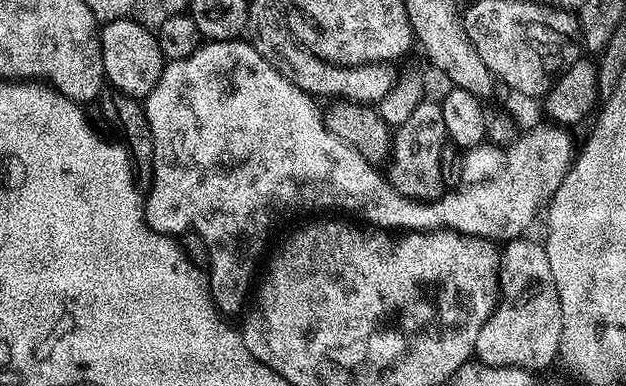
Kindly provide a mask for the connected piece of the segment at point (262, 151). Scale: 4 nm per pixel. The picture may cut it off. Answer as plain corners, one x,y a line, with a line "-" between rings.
237,39
234,41
208,41
201,44
200,48
193,51
186,59
168,61
165,64
162,75
158,83
154,83
154,91
143,102
146,111
146,119
150,127
152,136
152,146
154,147
154,159
152,160
152,186
144,197
144,222
149,229
156,233
167,233
169,235
183,235
189,231
196,233
206,243
208,252
208,263
206,266
206,276
208,279
208,289
212,293
212,298
216,308
221,314
236,313
240,308
245,308
244,300
249,300
250,290
257,280
256,268
260,265
260,256
264,253
264,248
268,245
268,236
272,233
272,228
276,225
276,217
283,213
312,213
315,209
341,209
344,213
357,213
361,217
361,222
375,227
380,231
411,231
422,233
433,229
454,229
458,233
465,233
471,237
481,237
493,243
507,243
523,237
529,232
528,228
532,225
532,220
536,217
536,212
540,208
545,208
546,202
552,199
558,187
562,183
564,176
568,174
574,160
574,145
572,149
572,137
567,128
555,123
543,123
537,129
525,132
515,141
509,149
499,149
496,145
485,143
475,145
472,149
463,154
462,181
454,190
445,192
439,201
415,201
413,197
402,195
393,187
391,180
387,176
380,174
381,170
377,166
371,165
356,148
334,135
331,128
326,124
326,117
320,114
317,98
311,97
306,91
294,87
290,79
286,79
258,51
247,39

